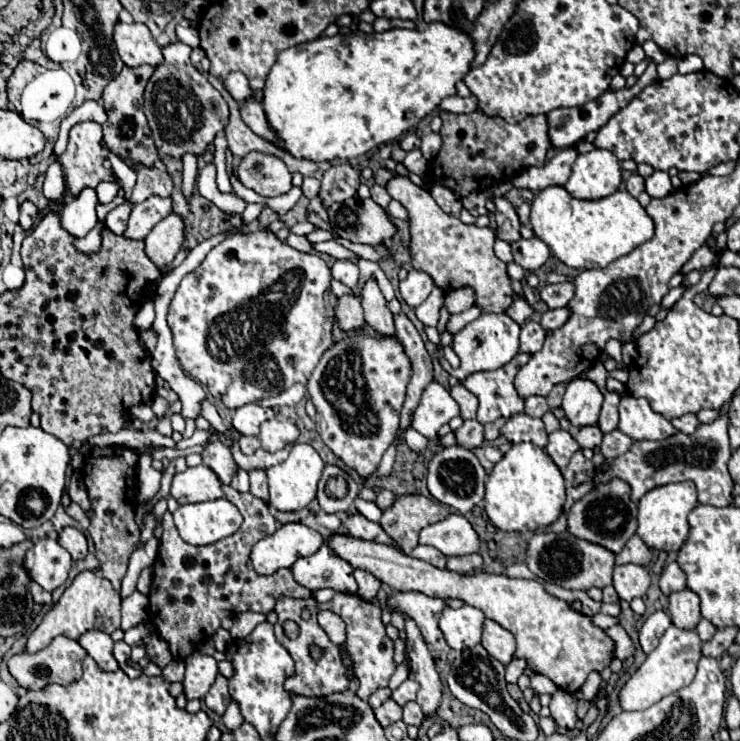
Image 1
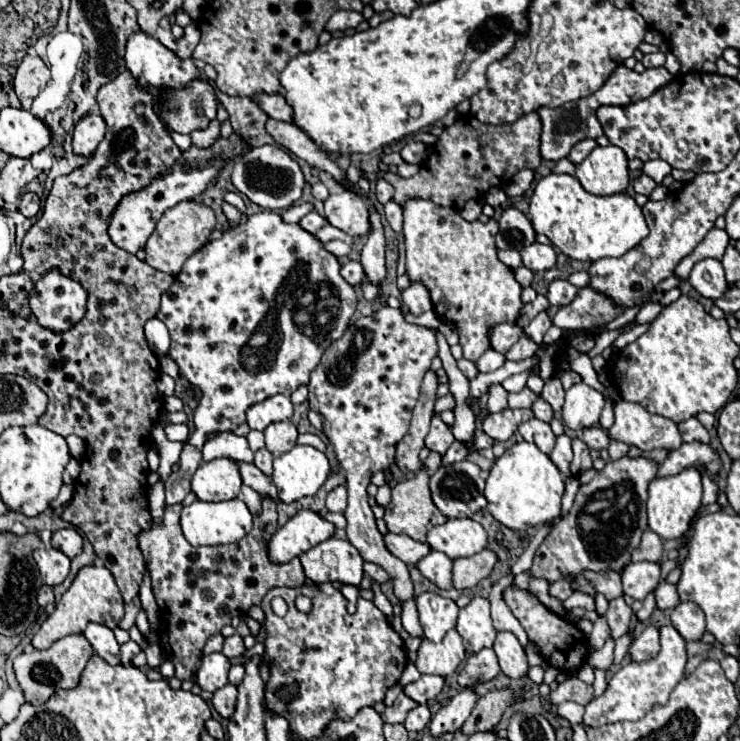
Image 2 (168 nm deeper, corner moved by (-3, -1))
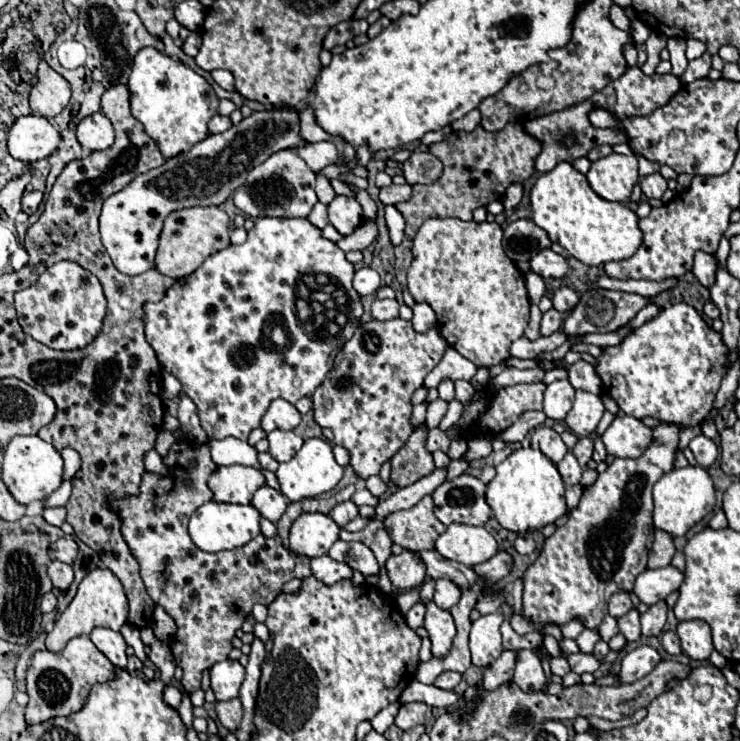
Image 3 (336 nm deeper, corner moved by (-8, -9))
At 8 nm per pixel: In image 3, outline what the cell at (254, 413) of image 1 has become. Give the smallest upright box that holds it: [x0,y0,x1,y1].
[260,399,302,433]

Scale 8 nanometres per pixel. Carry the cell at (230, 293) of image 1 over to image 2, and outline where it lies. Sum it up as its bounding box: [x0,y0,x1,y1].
[155,211,357,449]

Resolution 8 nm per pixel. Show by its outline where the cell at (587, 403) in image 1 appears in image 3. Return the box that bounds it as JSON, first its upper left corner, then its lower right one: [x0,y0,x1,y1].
[564,391,606,437]

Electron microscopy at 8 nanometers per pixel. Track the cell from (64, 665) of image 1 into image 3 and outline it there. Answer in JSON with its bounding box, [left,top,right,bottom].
[26,637,114,723]

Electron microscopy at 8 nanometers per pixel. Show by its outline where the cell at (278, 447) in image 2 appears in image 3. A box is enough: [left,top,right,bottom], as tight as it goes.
[268,429,304,463]

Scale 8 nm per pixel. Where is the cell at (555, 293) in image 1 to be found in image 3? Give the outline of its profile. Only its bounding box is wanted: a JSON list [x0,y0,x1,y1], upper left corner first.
[552,287,578,313]

